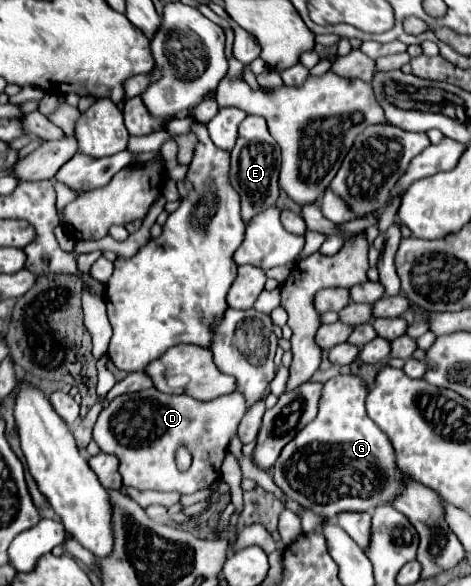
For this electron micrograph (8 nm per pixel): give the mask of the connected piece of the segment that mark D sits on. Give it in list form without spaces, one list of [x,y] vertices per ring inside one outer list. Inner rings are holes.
[[[149,388],[113,398],[95,422],[93,440],[99,444],[101,452],[119,458],[119,472],[125,486],[195,494],[221,480],[225,452],[229,450],[231,438],[237,436],[237,426],[245,412],[247,402],[241,392],[231,392],[211,402],[199,402],[191,400],[191,396],[163,394],[157,388]],[[179,446],[189,446],[193,456],[193,466],[187,472],[179,472],[175,466]]]

